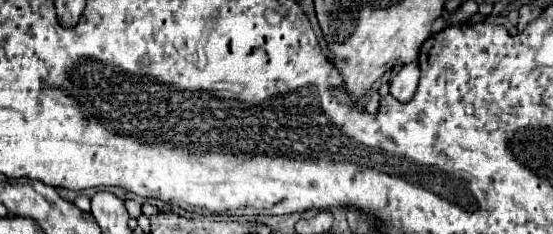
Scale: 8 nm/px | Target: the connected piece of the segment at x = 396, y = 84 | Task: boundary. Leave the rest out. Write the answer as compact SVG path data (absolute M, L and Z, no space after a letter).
M417 61L411 63L411 65L405 65L391 81L391 87L389 87L389 93L401 101L401 103L407 103L413 95L415 95L415 89L417 89L417 83L419 83L419 67L417 67Z

